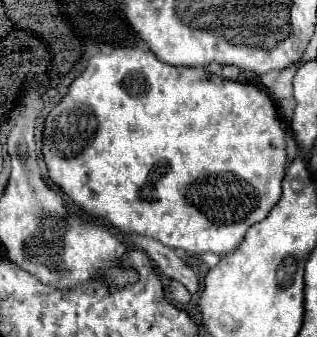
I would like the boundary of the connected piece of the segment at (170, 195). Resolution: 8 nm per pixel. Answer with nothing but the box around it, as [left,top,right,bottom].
[42,49,286,255]

